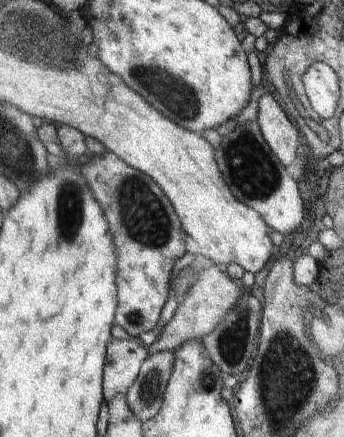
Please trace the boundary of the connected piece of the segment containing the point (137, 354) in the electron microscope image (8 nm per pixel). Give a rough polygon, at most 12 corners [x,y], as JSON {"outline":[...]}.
{"outline":[[131,337],[112,339],[104,399],[126,394],[147,356]]}

